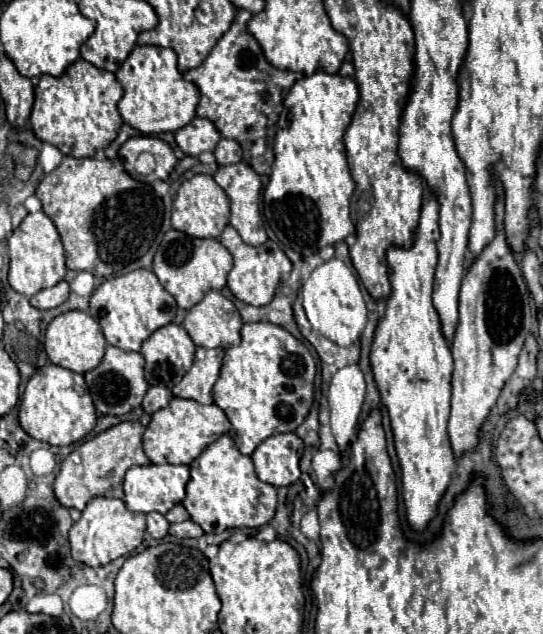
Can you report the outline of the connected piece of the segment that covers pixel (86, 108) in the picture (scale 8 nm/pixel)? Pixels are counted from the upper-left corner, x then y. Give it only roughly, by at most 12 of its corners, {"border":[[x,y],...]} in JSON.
{"border":[[78,59],[40,77],[30,125],[94,157],[122,127],[114,73]]}

